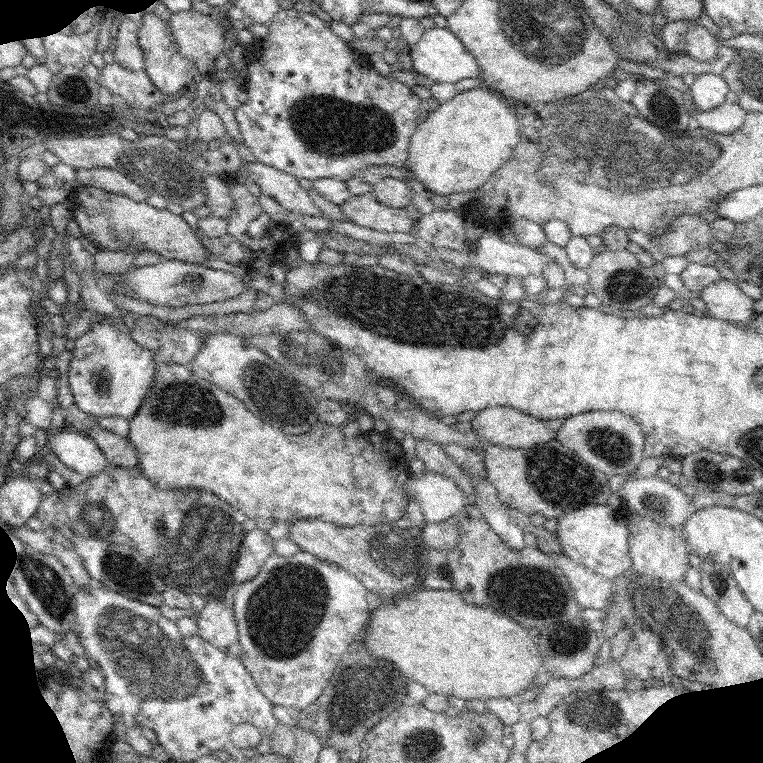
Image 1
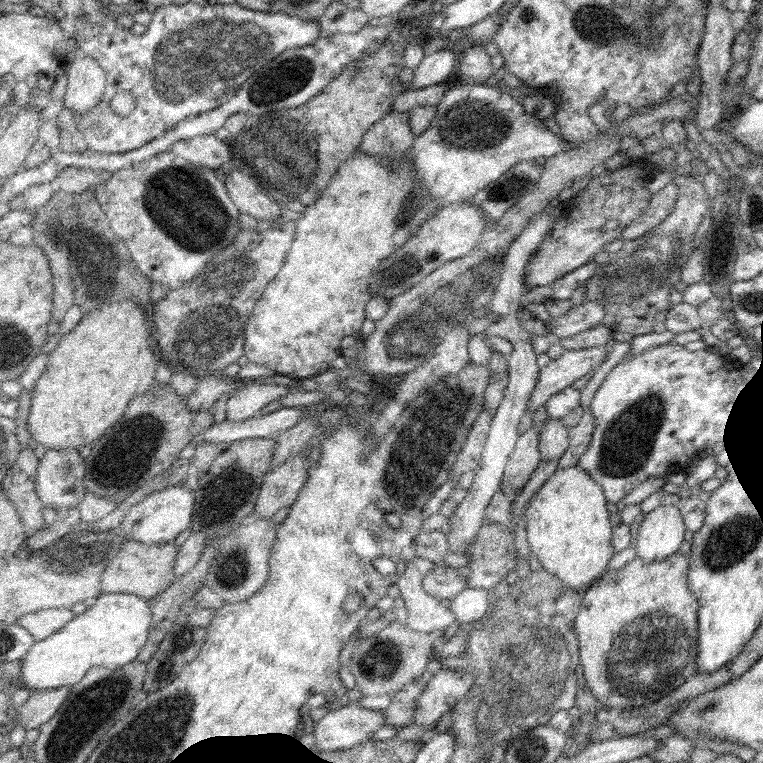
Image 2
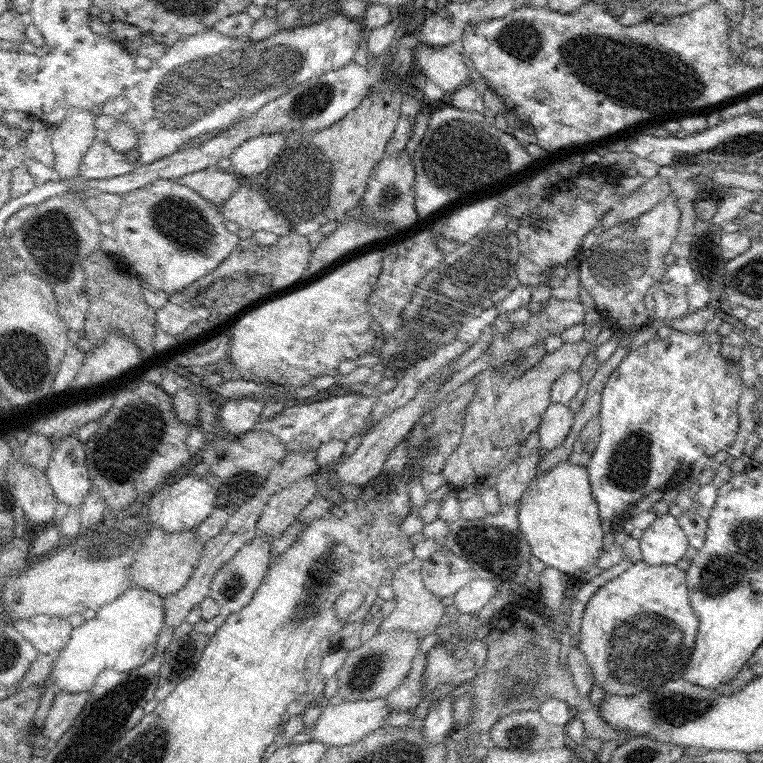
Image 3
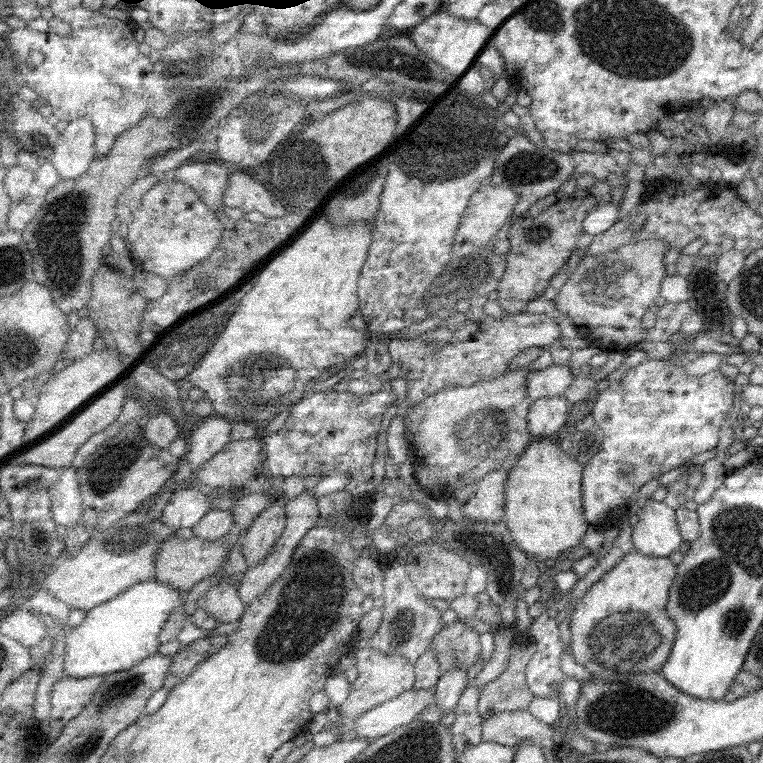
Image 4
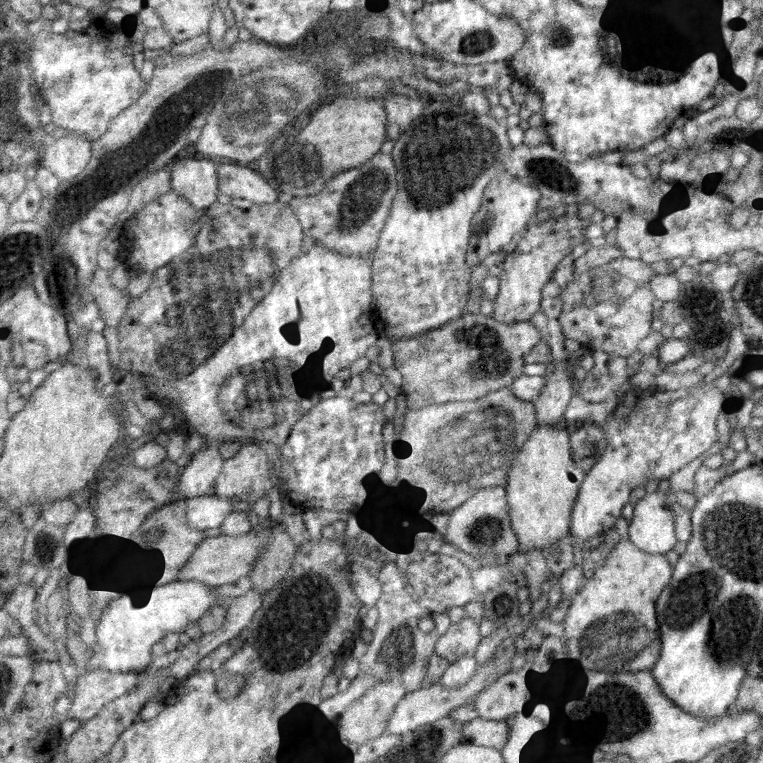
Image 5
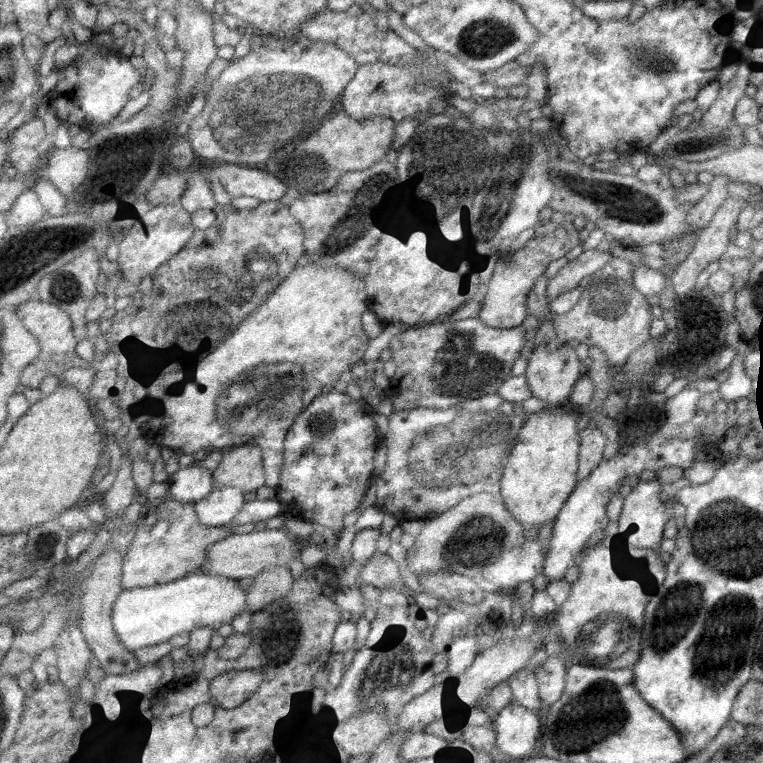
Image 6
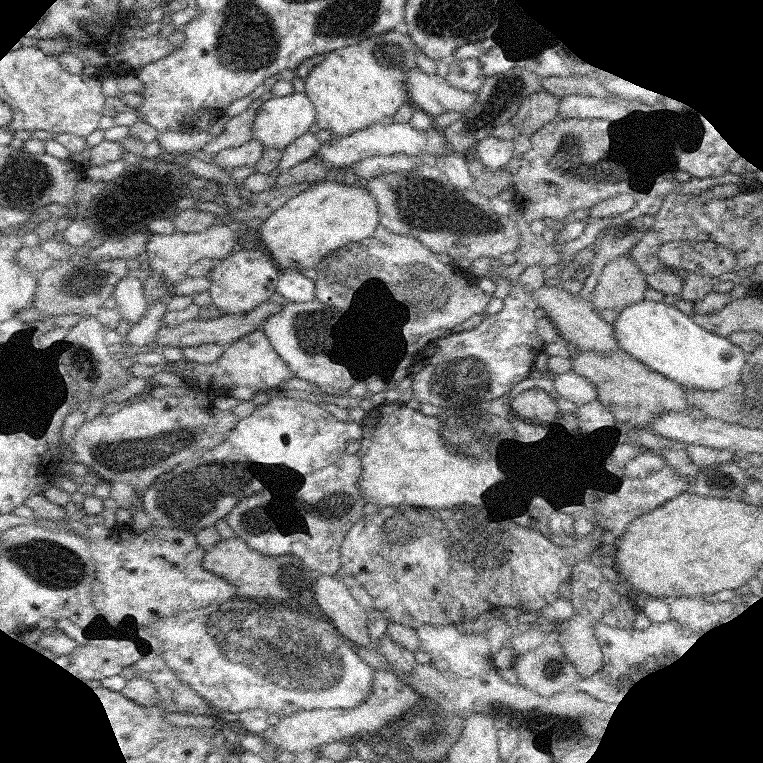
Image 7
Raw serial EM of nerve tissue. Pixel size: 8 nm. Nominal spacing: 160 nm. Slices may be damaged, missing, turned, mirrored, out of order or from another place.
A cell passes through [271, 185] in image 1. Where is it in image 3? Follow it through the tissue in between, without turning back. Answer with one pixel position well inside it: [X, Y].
[502, 412]

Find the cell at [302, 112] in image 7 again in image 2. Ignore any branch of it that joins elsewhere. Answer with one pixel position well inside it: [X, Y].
[663, 532]

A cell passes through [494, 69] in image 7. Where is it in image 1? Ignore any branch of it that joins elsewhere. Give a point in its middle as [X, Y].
[708, 92]

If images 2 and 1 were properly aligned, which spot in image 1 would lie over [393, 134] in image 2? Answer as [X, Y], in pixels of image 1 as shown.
[142, 455]

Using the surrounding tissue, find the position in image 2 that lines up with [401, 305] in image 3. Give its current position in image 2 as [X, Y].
[387, 316]

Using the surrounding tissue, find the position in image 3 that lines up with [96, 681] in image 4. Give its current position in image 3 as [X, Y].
[102, 688]

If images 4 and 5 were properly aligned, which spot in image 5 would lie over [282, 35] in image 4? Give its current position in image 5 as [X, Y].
[275, 27]

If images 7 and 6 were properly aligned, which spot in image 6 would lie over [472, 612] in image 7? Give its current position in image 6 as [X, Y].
[161, 278]

